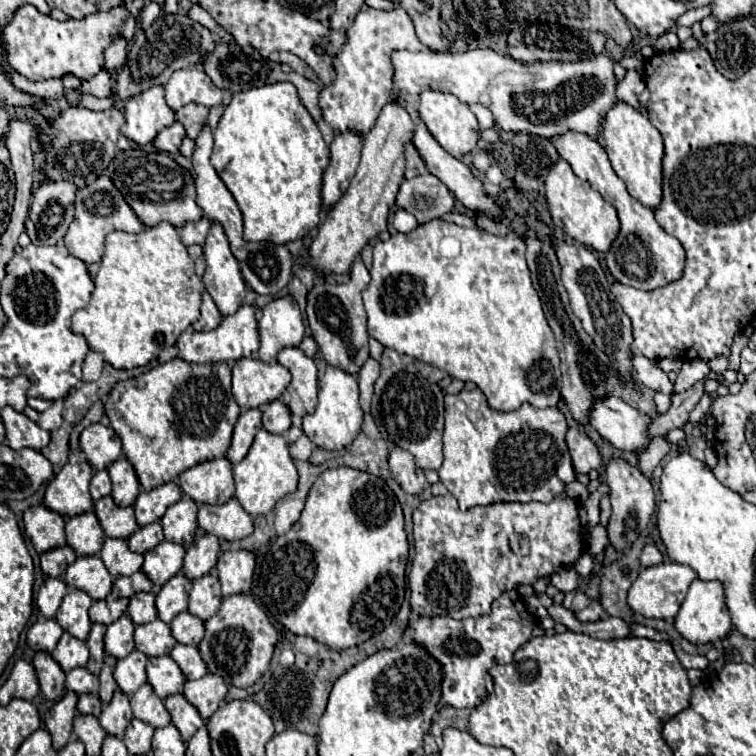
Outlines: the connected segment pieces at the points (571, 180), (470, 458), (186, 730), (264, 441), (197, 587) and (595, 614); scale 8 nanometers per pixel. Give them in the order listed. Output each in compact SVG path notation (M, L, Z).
M559 159L551 167L545 179L545 197L549 203L549 213L553 217L553 223L559 225L571 239L595 251L607 251L611 247L611 243L619 233L619 217L615 207L607 203L599 195L599 191L595 191L587 181L575 177L567 161Z
M481 389L461 391L457 395L445 395L445 429L443 429L443 465L439 467L439 479L449 493L459 501L459 509L465 511L475 505L491 505L503 501L539 501L551 503L565 491L565 485L575 481L573 461L565 443L567 417L559 407L537 409L523 403L517 411L493 411Z
M181 693L167 697L165 707L171 713L171 723L179 729L185 743L195 735L197 729L201 729L205 725L205 721L197 713L197 709Z
M261 429L255 435L255 441L245 459L233 467L233 479L237 487L235 499L245 507L245 511L249 511L249 515L257 517L269 513L279 499L293 493L297 489L299 475L289 455L289 445L285 443L285 439L281 435L273 435Z
M209 573L201 579L193 581L193 589L189 593L189 613L207 621L219 611L221 605L221 589L217 575Z
M591 601L585 609L581 609L579 613L575 613L579 621L599 621L603 615L603 607L599 601Z

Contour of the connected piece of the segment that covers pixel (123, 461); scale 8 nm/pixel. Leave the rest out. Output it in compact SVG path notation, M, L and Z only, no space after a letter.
M119 457L109 469L107 469L111 483L113 483L113 491L111 497L119 507L131 507L139 495L139 481L135 475L133 465L127 461L127 457Z

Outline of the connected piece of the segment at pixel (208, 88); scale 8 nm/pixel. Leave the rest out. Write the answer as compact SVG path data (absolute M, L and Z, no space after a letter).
M201 67L179 69L165 85L167 105L175 111L185 107L187 103L201 103L207 107L221 105L223 93L225 91L221 91L219 87L213 87L213 81L205 75L205 71L201 71Z

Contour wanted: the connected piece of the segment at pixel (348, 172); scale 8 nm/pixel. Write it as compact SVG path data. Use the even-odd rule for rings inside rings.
M341 133L331 143L331 163L323 175L323 205L333 209L341 195L347 191L351 177L355 175L359 155L363 147L363 137L357 133Z

